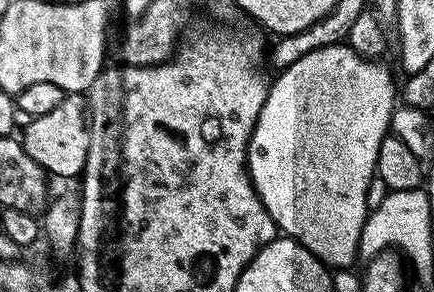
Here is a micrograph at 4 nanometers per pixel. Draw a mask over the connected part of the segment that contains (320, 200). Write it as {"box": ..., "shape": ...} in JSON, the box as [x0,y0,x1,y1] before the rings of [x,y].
{"box":[246,42,396,269],"shape":[[[345,42],[330,44],[324,48],[318,48],[314,52],[305,53],[304,57],[300,57],[295,64],[279,70],[276,75],[278,80],[270,83],[270,92],[264,101],[264,109],[260,109],[260,117],[252,129],[250,144],[246,149],[246,168],[250,174],[250,180],[264,209],[268,209],[272,221],[278,226],[279,232],[285,238],[294,239],[300,245],[304,245],[304,249],[311,251],[321,263],[325,263],[330,269],[350,267],[354,263],[354,258],[359,258],[360,255],[358,250],[360,233],[366,224],[368,204],[371,202],[370,182],[373,184],[376,179],[376,157],[380,153],[380,145],[388,138],[390,119],[396,108],[394,79],[384,64],[385,62],[382,61],[360,57],[360,53],[353,51]]]}

